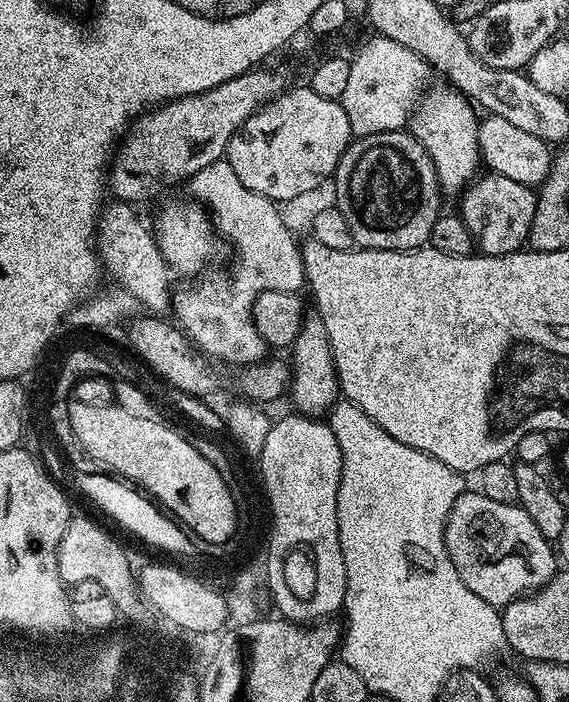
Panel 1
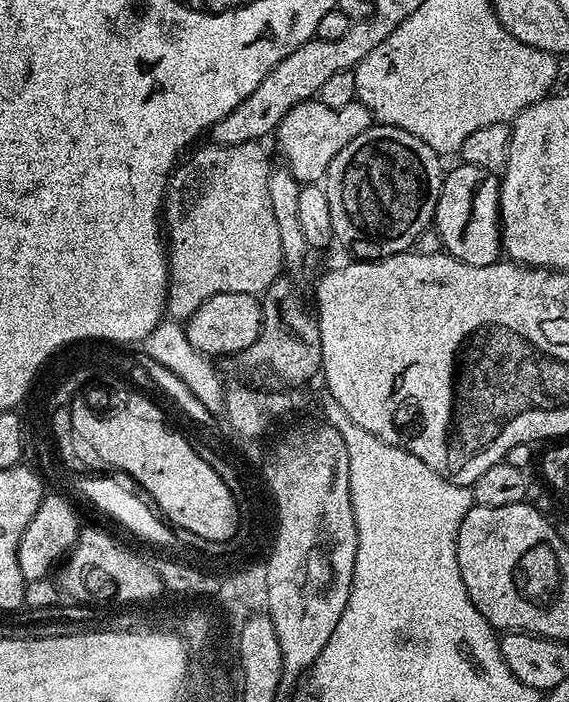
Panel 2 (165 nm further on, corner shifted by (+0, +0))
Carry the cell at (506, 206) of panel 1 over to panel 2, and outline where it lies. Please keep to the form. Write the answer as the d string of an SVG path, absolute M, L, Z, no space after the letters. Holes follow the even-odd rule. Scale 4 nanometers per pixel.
M457 163L457 168L447 169L438 194L438 206L434 217L434 229L440 235L443 251L455 260L470 266L490 266L502 256L500 243L500 176L473 164Z

